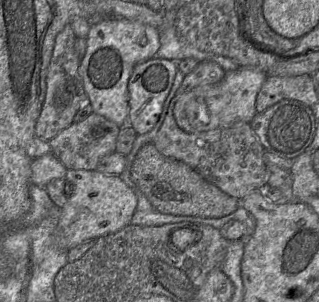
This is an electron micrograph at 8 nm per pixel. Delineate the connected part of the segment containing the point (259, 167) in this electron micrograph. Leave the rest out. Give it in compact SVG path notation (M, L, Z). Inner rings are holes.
M174 106L168 108L161 128L153 143L166 157L183 162L220 190L242 201L251 192L267 185L265 149L259 142L250 123L236 124L209 131L191 133L182 130L174 117Z

